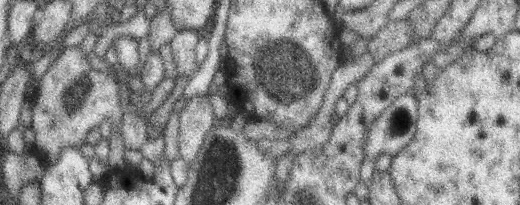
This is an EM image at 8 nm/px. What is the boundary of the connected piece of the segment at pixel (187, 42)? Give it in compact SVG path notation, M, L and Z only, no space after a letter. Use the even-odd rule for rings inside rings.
M182 30L169 41L170 51L176 64L176 78L188 76L194 73L196 67L194 47L197 42L196 31Z

